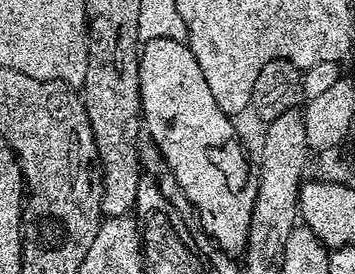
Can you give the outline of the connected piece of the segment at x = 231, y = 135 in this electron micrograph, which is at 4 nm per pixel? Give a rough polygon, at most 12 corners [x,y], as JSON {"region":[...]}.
{"region":[[188,42],[139,51],[144,130],[226,256],[257,180]]}

